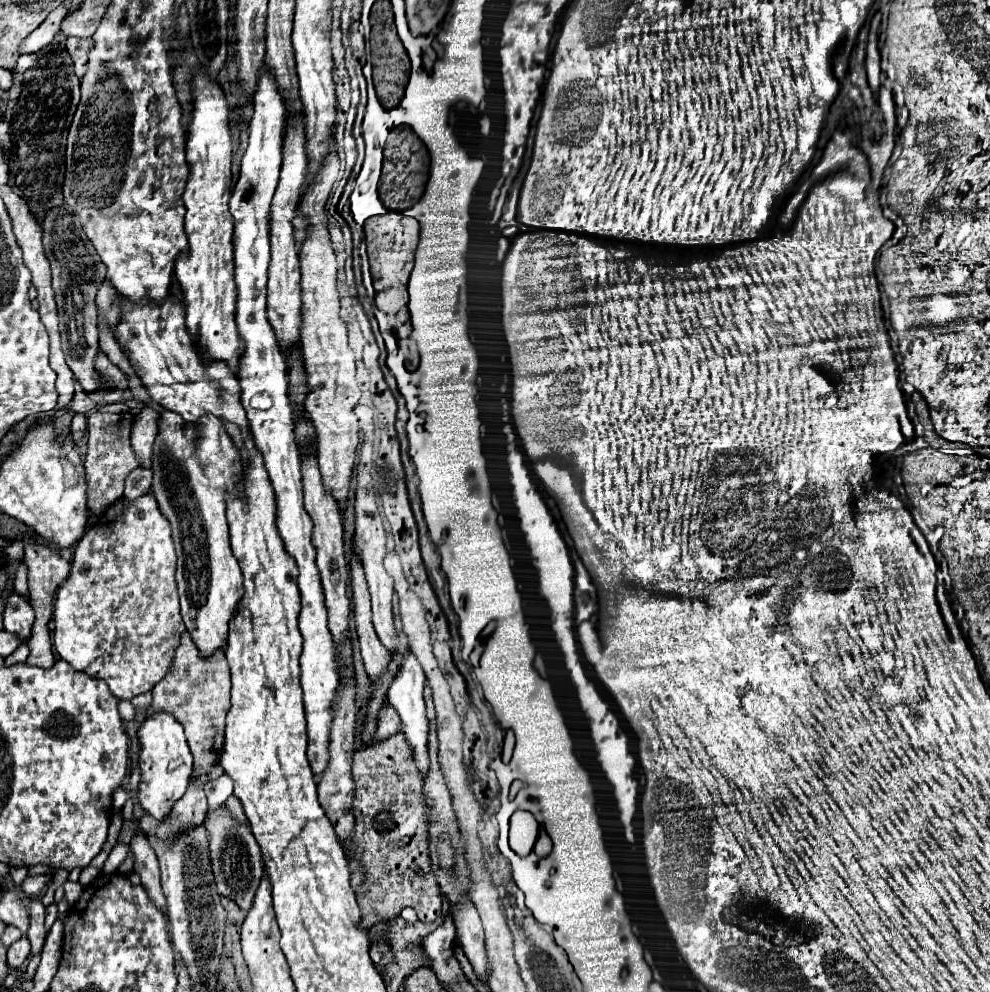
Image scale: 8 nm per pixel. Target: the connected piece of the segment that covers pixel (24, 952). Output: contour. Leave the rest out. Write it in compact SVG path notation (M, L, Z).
M22 936L18 942L14 942L8 948L8 966L10 968L20 968L26 962L28 954L30 954L30 940L26 936Z

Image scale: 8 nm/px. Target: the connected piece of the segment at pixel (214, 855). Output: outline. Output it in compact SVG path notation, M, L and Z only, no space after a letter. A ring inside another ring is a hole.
M226 806L216 808L216 812L208 818L208 832L210 832L210 858L212 858L212 872L216 878L218 892L222 896L232 898L244 912L250 910L256 888L262 878L262 854L260 846L256 844L250 828L238 824Z

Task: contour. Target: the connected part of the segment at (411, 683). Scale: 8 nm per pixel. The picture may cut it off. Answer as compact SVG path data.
M404 652L402 654L402 664L398 674L394 676L390 688L388 688L388 702L398 710L400 720L402 720L402 732L408 738L412 750L414 750L414 758L416 764L420 768L420 772L426 776L428 770L428 750L426 750L426 736L428 736L428 718L426 718L426 708L424 708L424 698L422 698L422 690L424 690L424 672L420 668L420 662L416 660L416 656L412 652Z

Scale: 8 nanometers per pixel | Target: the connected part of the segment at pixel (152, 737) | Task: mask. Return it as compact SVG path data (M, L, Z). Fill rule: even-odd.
M166 712L154 714L152 718L144 720L142 728L138 732L138 738L140 738L140 746L142 746L142 750L140 750L142 778L140 778L140 788L138 788L138 802L156 820L162 820L162 818L166 818L170 814L172 804L186 790L186 784L188 784L190 774L192 774L192 754L188 750L182 726ZM178 758L182 758L182 766L178 766L176 770L170 772L168 764L172 760L178 760Z

